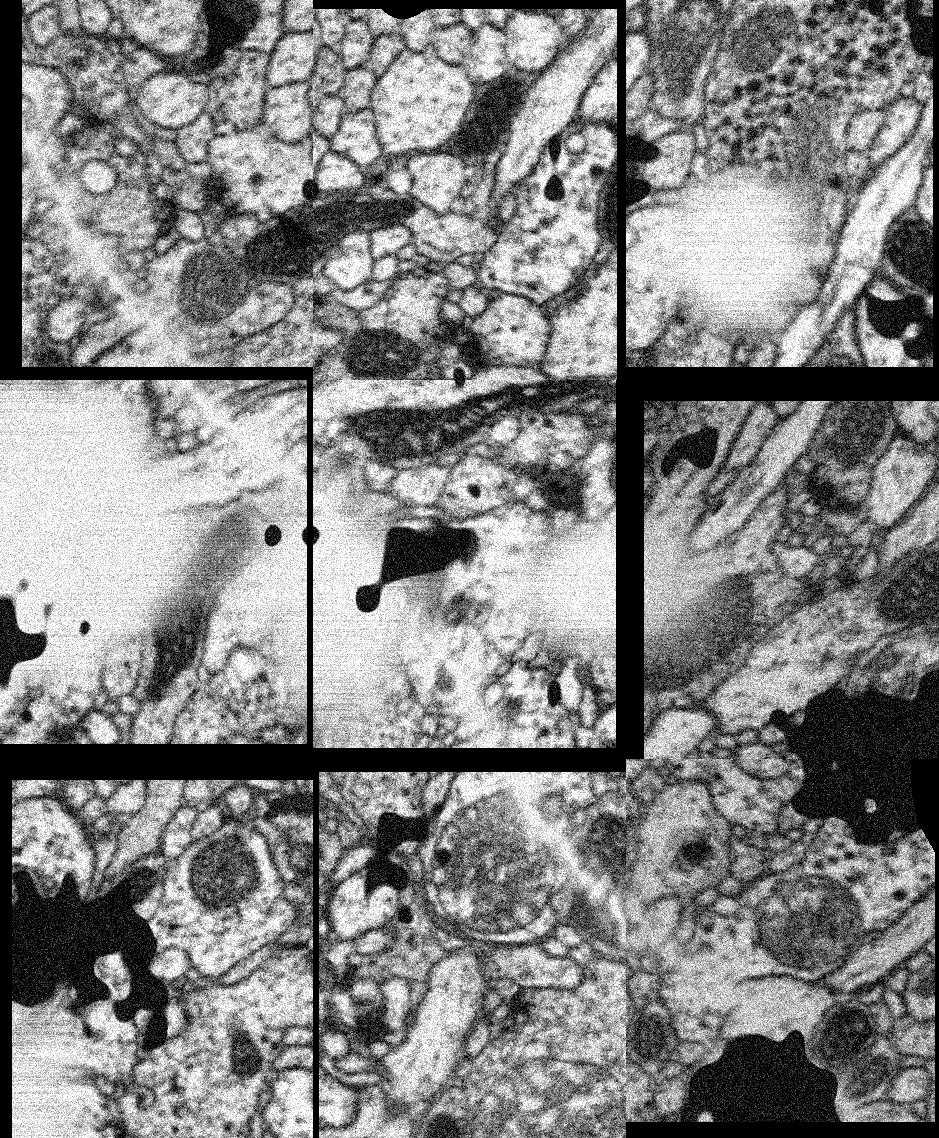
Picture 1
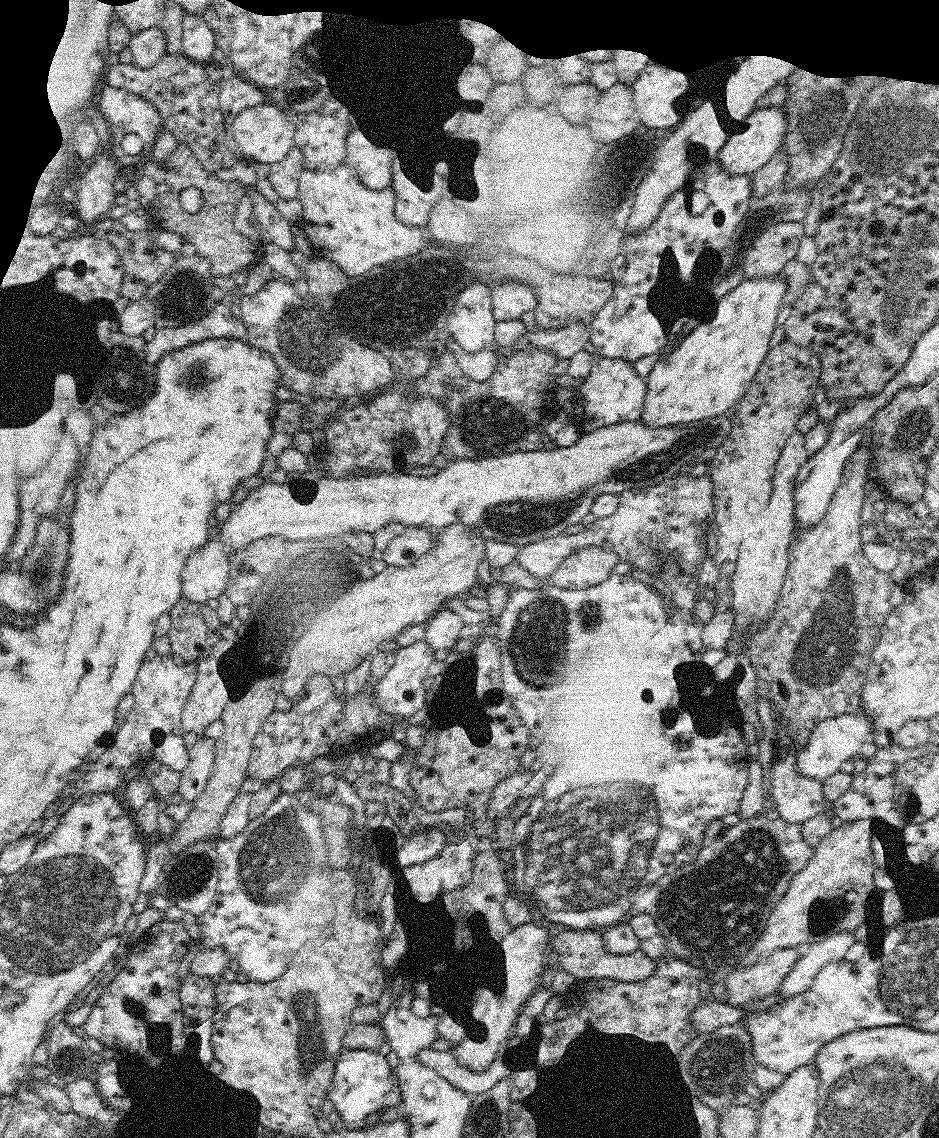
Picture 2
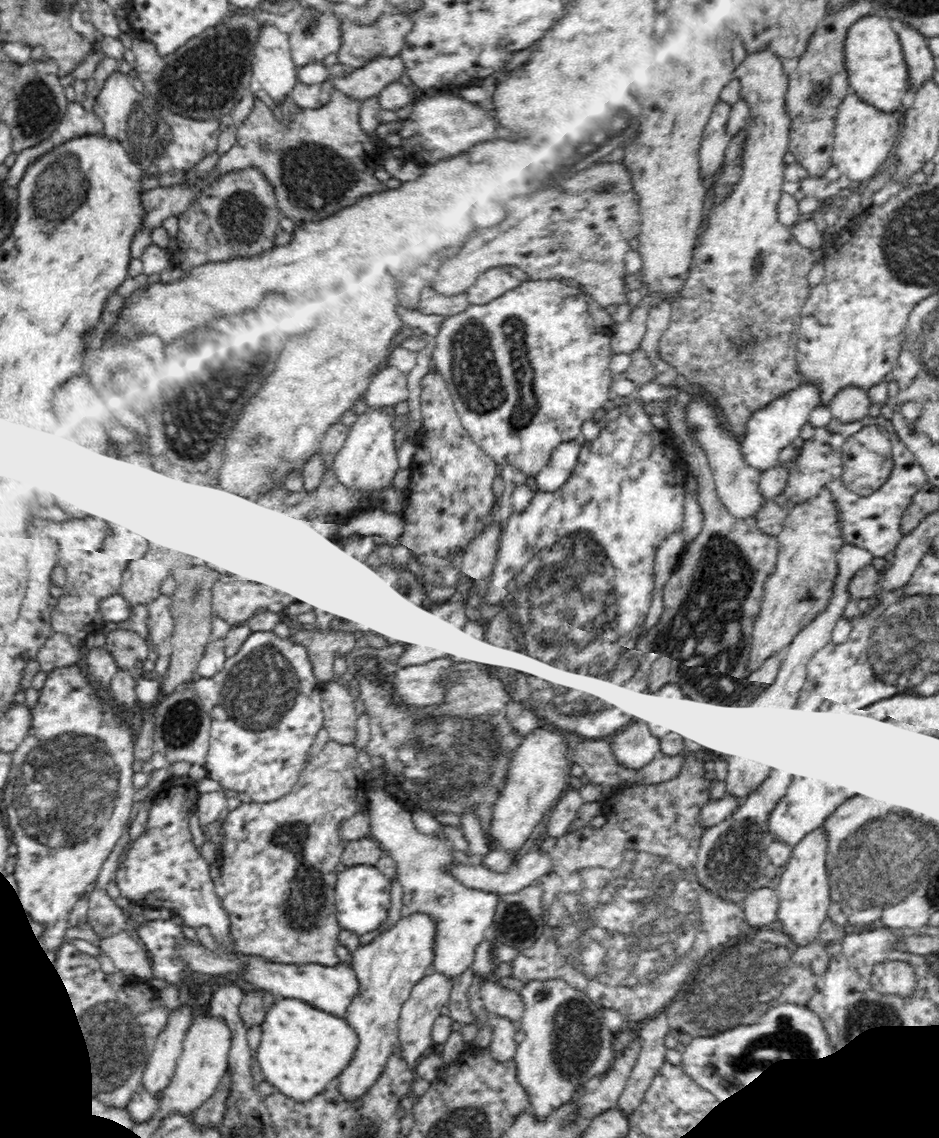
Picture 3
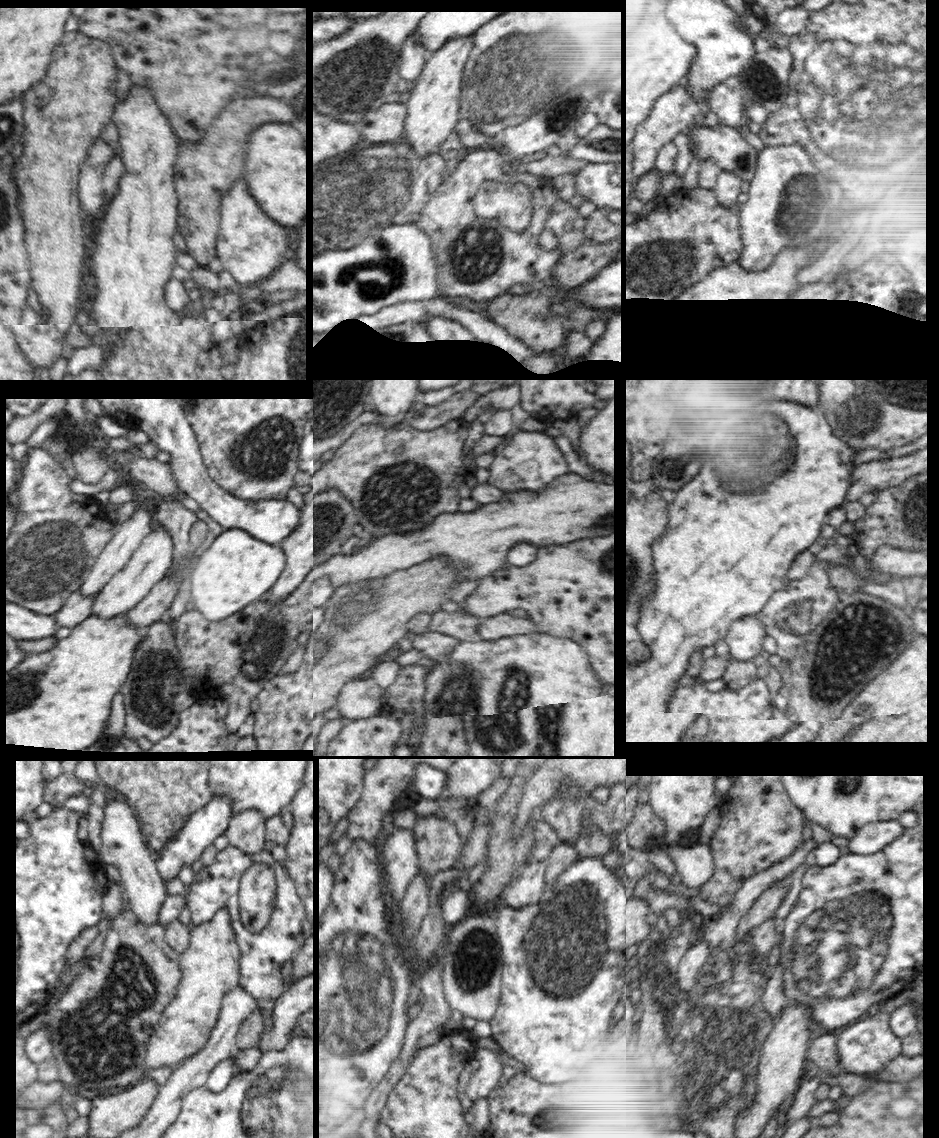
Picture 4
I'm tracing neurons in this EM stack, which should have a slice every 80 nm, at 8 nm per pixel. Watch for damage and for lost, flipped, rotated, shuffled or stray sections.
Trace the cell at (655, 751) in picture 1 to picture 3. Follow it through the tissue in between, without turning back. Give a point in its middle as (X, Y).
(773, 428)

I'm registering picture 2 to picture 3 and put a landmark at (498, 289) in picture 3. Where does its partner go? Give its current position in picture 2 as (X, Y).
(587, 575)

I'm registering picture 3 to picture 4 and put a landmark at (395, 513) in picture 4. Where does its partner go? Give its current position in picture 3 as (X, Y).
(317, 198)

